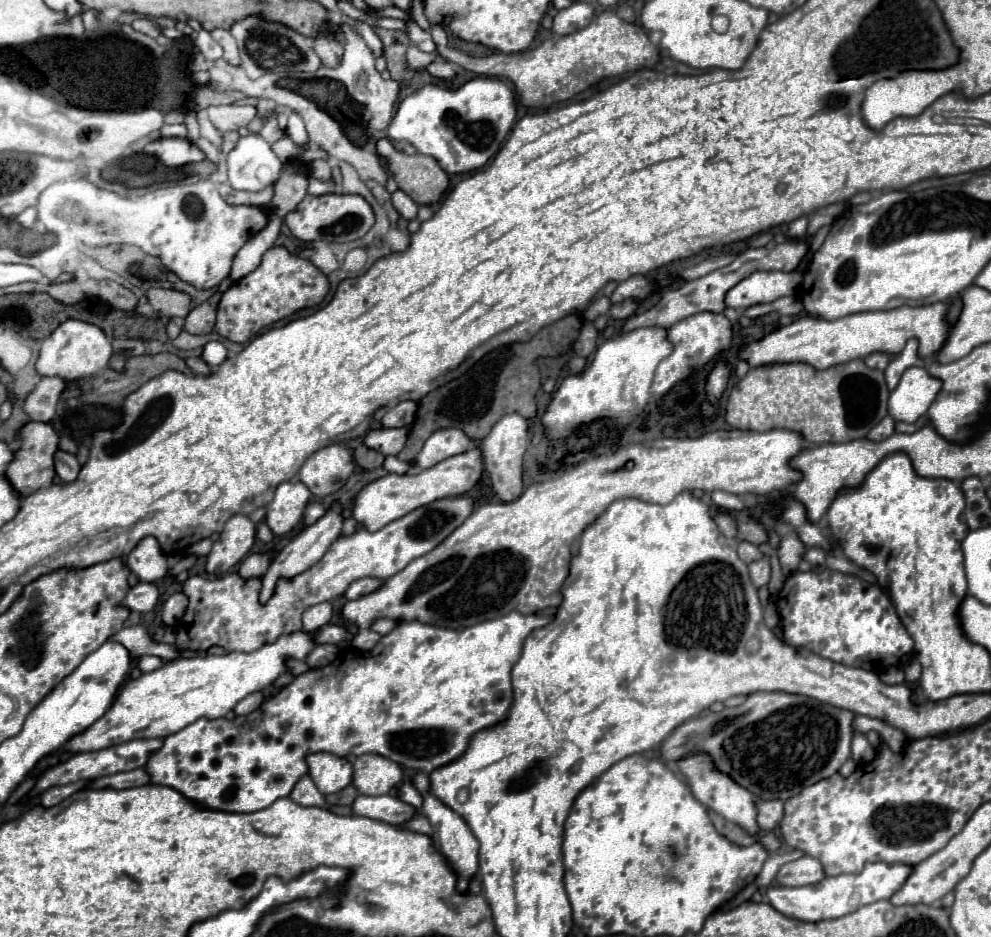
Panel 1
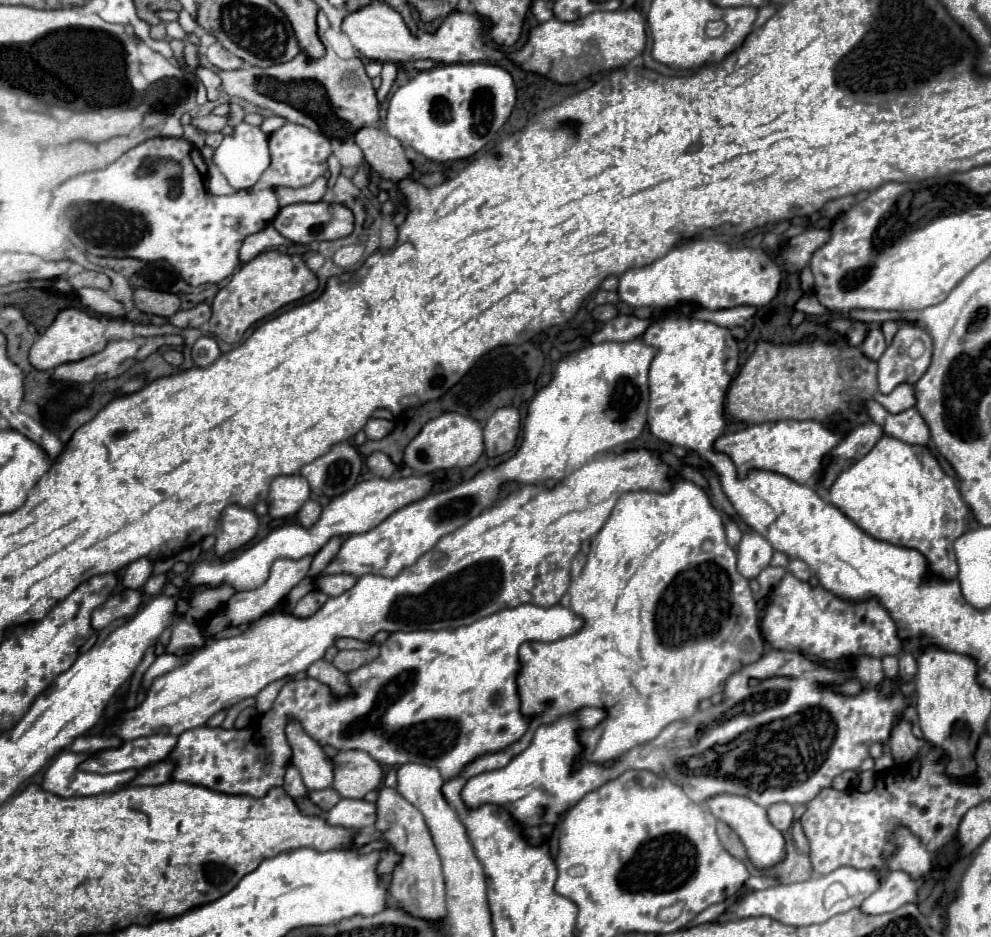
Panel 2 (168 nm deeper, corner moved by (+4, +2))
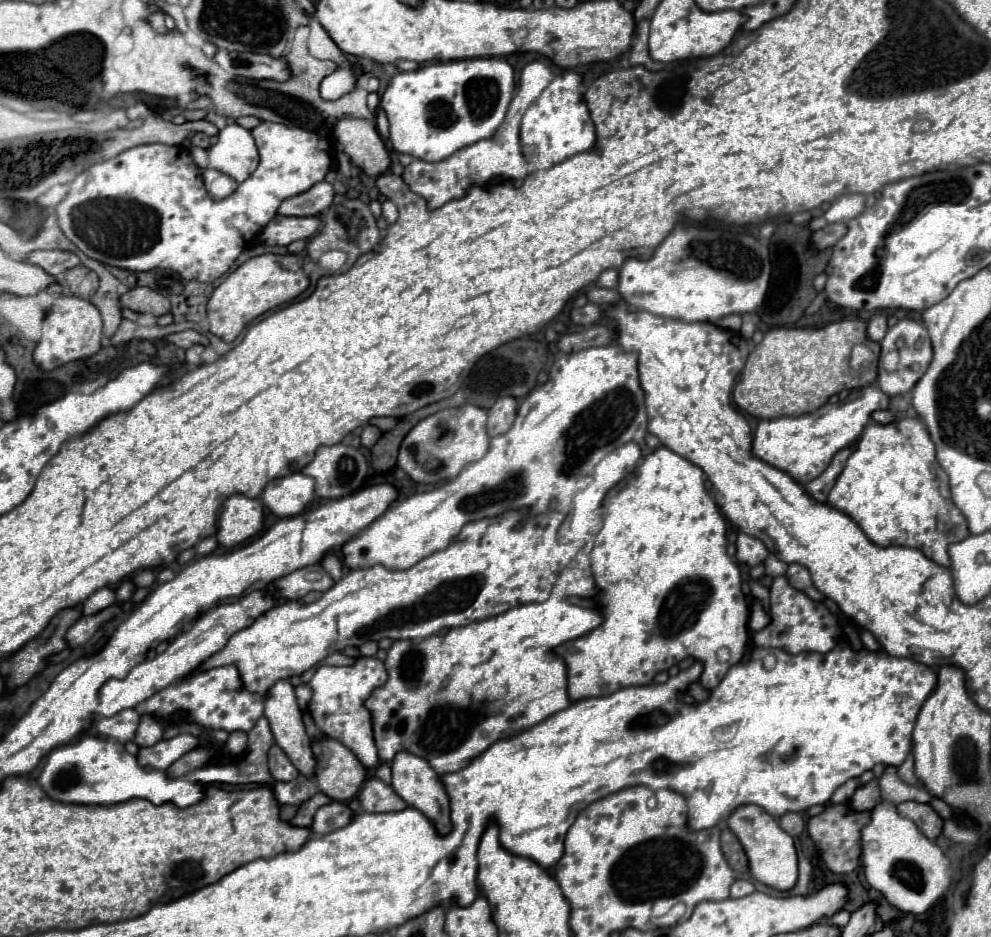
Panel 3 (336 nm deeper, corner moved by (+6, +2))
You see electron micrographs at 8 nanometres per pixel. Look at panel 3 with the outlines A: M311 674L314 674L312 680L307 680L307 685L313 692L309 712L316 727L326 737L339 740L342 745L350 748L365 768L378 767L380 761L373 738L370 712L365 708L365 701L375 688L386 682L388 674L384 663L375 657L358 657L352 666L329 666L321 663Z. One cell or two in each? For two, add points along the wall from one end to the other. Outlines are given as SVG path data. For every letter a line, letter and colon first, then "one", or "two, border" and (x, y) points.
A: one

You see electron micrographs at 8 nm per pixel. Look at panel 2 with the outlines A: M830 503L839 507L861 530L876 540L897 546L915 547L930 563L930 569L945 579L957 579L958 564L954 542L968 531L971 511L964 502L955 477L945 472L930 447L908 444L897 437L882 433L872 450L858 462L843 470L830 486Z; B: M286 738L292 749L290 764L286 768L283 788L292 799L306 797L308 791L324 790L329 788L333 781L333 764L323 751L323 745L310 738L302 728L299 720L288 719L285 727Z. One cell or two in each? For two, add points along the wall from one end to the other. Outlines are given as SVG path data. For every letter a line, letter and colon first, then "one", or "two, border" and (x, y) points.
A: one
B: two, border (290, 763), (299, 771), (304, 785), (309, 790)

